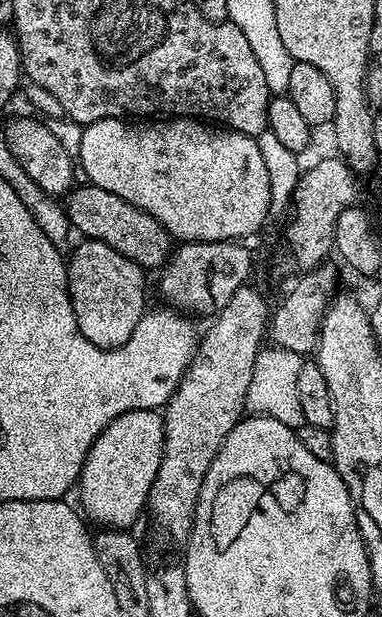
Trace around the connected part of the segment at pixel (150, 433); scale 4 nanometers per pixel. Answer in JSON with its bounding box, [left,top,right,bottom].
[80,411,166,528]

